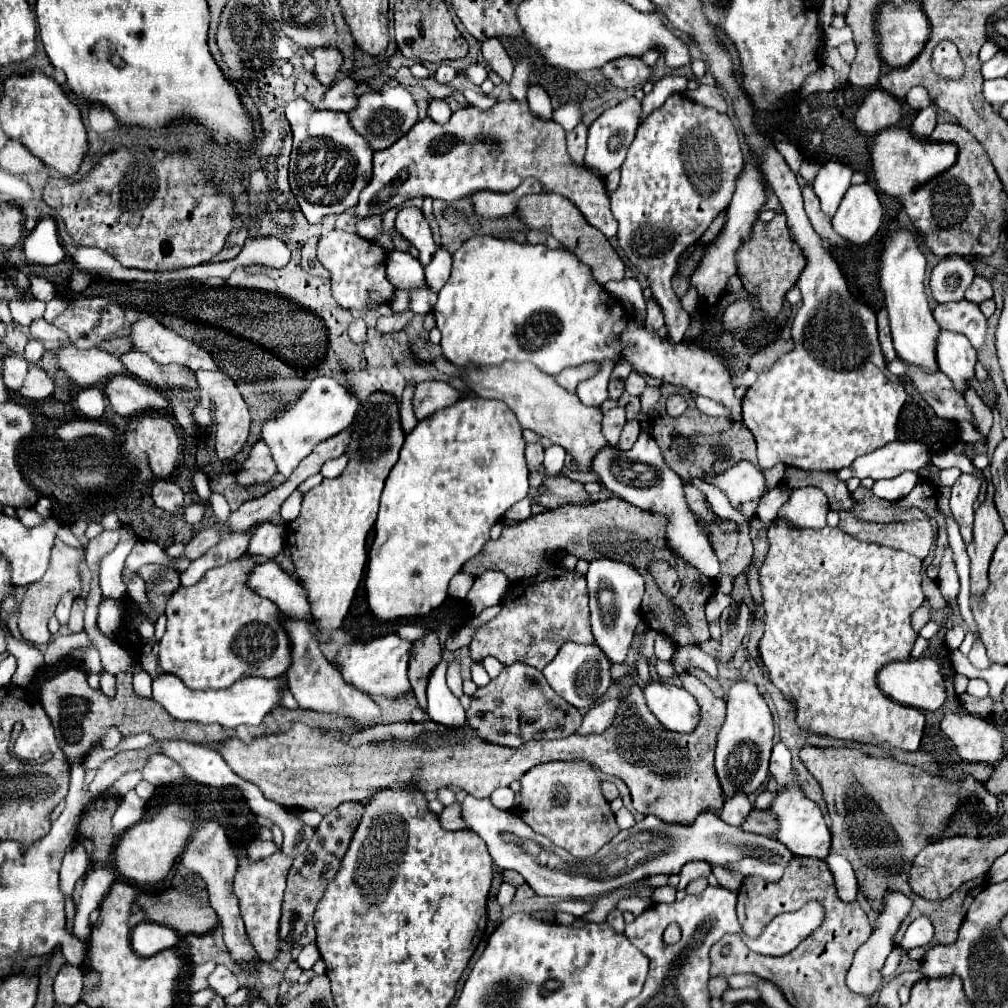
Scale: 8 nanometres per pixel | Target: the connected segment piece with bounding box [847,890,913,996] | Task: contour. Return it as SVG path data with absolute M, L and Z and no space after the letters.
M887 890L887 892L885 892L885 896L883 896L883 908L881 908L881 912L877 914L875 930L873 930L871 938L855 952L853 966L851 966L849 974L847 974L847 986L849 986L853 992L871 996L871 994L877 994L877 992L881 990L883 980L885 980L883 974L881 974L881 968L883 968L887 956L891 954L891 950L893 950L893 946L895 946L895 934L897 934L901 922L903 922L903 920L907 918L907 914L911 912L911 906L913 906L913 902L911 902L905 894L901 894L901 892L897 892L897 890Z

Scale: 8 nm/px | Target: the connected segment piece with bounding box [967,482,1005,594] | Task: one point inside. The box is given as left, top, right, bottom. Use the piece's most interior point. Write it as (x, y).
(988, 529)

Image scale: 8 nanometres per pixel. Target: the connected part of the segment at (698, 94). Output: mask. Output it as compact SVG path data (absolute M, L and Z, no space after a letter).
M701 84L697 90L693 92L685 92L685 96L689 96L693 102L707 106L707 108L715 108L719 112L727 112L727 104L721 96L721 92L717 90L717 86L709 86L709 84Z

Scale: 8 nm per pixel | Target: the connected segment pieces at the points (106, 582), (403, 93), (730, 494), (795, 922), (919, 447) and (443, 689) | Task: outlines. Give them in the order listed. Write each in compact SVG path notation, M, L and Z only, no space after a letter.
M123 526L119 544L99 562L99 585L105 598L121 600L123 594L127 592L127 586L121 580L121 572L123 572L123 562L133 550L135 542L137 536L133 534L133 530Z
M395 86L395 88L383 88L381 92L363 94L359 98L359 106L349 112L349 120L351 120L351 126L369 140L373 150L385 150L391 144L395 144L401 136L405 136L419 118L417 118L417 106L411 94L403 86Z
M741 460L721 474L709 474L703 482L719 488L731 502L731 506L745 518L755 518L759 500L769 492L763 472L747 460Z
M809 902L797 912L775 916L775 920L765 926L759 938L749 938L745 934L741 934L741 938L753 952L781 956L797 948L803 938L821 926L821 922L823 906L819 902Z
M891 442L883 448L857 458L849 468L843 468L837 474L839 480L849 480L853 476L861 478L891 478L903 470L917 472L929 460L927 448L921 442Z
M441 660L429 674L427 684L427 714L431 720L443 726L463 726L465 724L465 710L457 696L445 684L445 670L447 662Z

